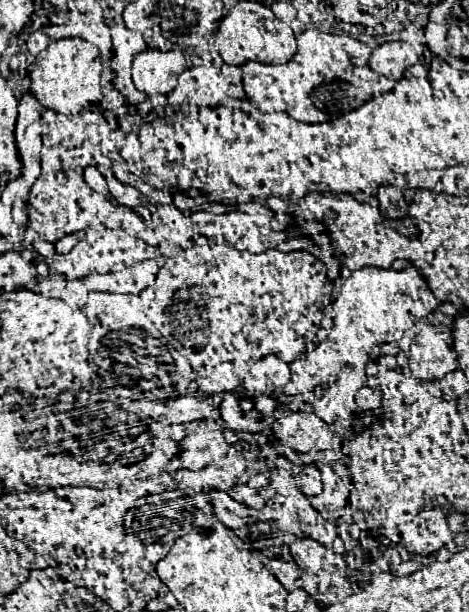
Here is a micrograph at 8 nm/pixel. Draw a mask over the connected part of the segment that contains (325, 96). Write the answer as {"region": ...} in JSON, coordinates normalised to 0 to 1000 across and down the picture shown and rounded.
{"region":[[[648,49],[635,62],[640,98],[606,108],[529,101],[516,108],[525,157],[554,183],[614,183],[640,199],[716,196],[810,154],[806,121],[789,114],[789,78],[740,56]]]}

